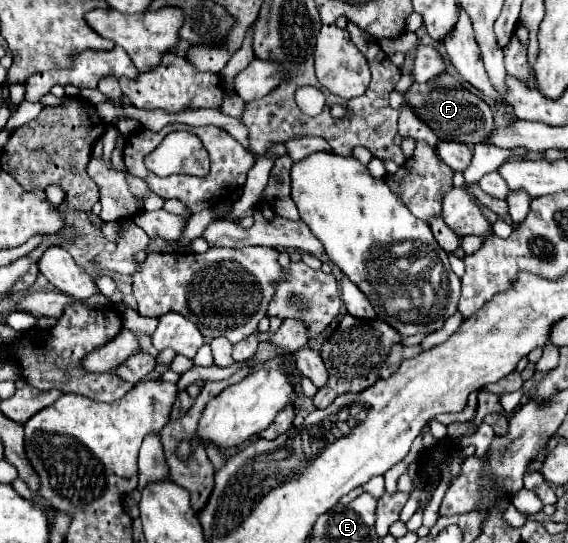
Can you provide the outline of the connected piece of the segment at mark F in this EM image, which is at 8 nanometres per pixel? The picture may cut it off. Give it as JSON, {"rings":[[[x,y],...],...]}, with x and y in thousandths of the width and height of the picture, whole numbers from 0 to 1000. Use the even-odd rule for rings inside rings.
{"rings":[[[780,136],[773,144],[762,144],[748,155],[727,155],[720,169],[713,169],[713,184],[734,203],[734,214],[748,221],[773,254],[819,262],[819,265],[840,265],[854,262],[861,247],[871,236],[868,206],[854,184],[826,169],[819,158],[812,158],[794,136]]]}

